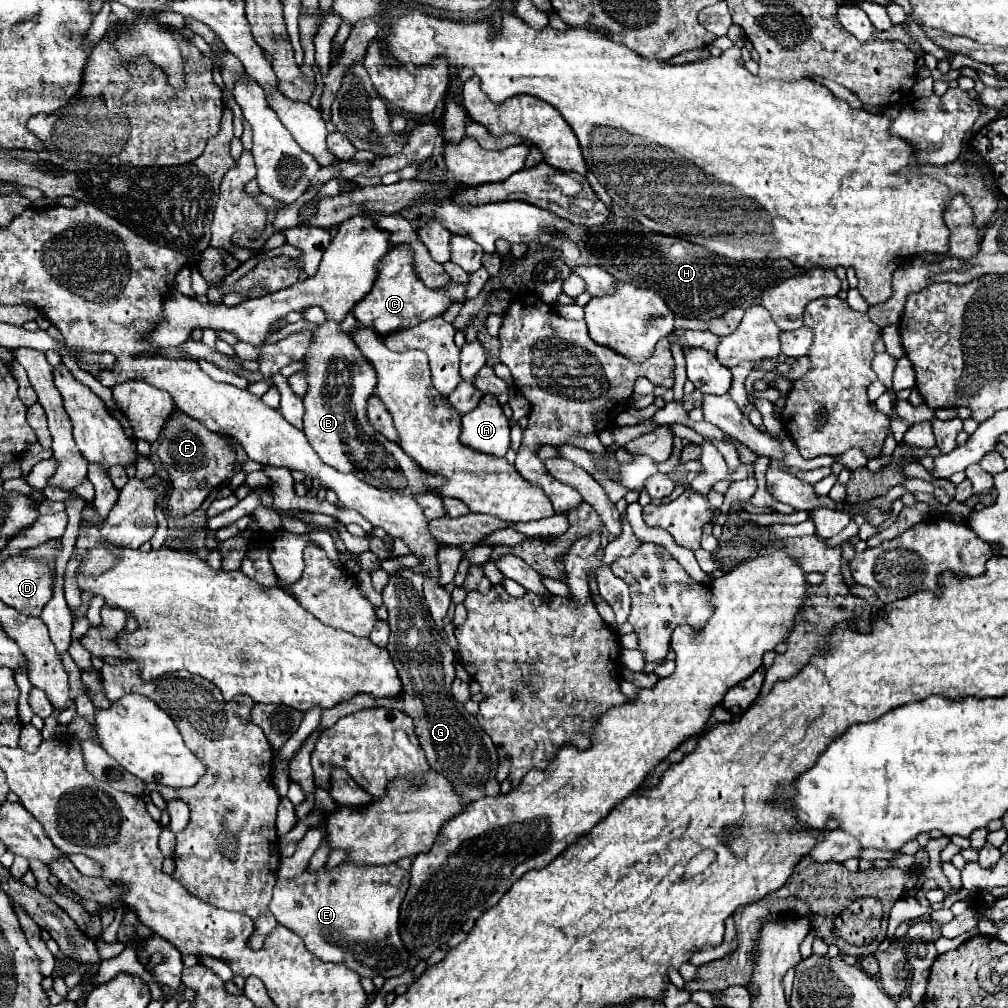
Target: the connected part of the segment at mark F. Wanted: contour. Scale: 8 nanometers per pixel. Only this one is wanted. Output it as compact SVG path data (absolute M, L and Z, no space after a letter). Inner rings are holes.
M177 411L165 427L165 435L157 447L157 455L165 463L171 481L167 501L171 515L185 515L199 509L205 497L211 493L211 489L215 489L217 485L221 485L225 479L231 477L231 469L235 463L235 451L227 447L223 435L211 433L199 421Z

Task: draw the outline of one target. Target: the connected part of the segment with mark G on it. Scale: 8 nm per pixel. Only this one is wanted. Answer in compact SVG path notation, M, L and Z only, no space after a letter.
M399 569L395 575L389 577L389 583L383 589L383 601L385 601L387 611L389 611L387 623L389 623L389 629L391 629L387 649L389 649L391 657L395 657L395 665L397 665L399 679L401 679L401 685L403 685L399 697L375 699L375 697L369 697L369 695L355 695L353 699L345 701L345 703L339 703L331 709L323 709L323 719L321 719L319 729L327 729L333 723L337 723L337 719L341 719L343 715L349 715L349 713L355 713L355 711L361 711L361 709L367 709L367 707L389 707L389 709L405 711L415 721L415 733L417 733L419 743L421 743L421 747L427 755L431 769L443 773L453 783L455 791L463 797L465 803L477 801L477 799L487 797L487 795L495 797L495 795L499 795L499 783L495 781L495 773L497 773L497 767L499 767L497 751L495 751L489 735L477 723L475 715L469 715L463 709L463 703L457 703L451 697L451 683L455 679L453 665L455 665L457 659L455 659L453 651L449 649L449 645L439 635L435 623L431 623L431 615L427 613L427 603L423 601L423 581L425 579L423 579L421 573L415 573L413 569Z

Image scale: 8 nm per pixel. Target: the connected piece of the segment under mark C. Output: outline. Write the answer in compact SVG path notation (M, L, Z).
M397 245L379 263L379 275L373 283L373 289L367 293L367 297L363 297L363 301L359 301L353 307L353 315L363 327L371 327L379 335L387 335L399 331L401 327L403 329L415 327L421 321L441 315L453 303L463 303L463 301L465 301L465 285L447 283L443 289L427 289L423 281L419 281L413 269L411 249L407 249L407 245Z

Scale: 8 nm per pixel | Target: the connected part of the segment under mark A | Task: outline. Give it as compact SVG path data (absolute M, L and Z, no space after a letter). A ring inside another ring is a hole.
M483 395L479 405L461 417L463 431L459 441L479 453L505 457L509 451L509 421L495 397Z

